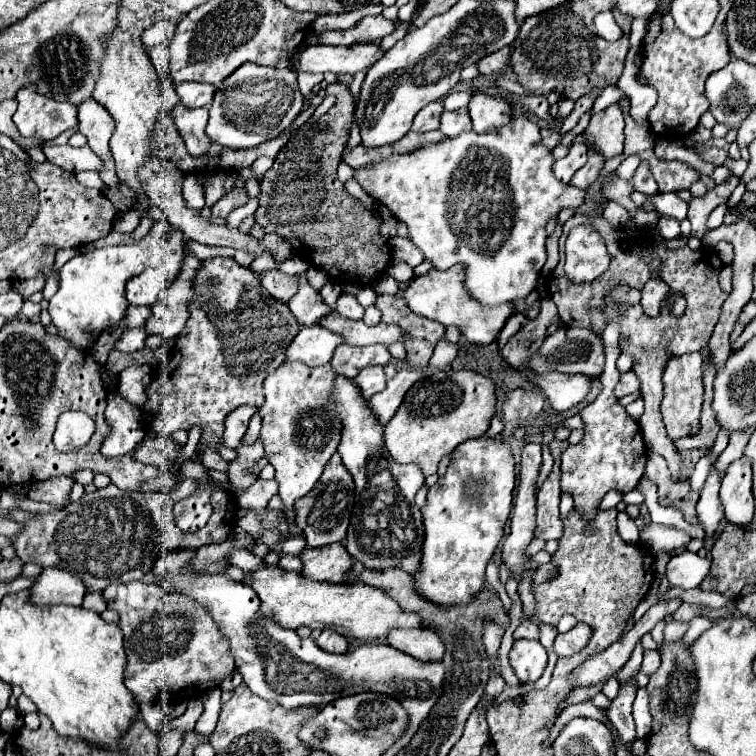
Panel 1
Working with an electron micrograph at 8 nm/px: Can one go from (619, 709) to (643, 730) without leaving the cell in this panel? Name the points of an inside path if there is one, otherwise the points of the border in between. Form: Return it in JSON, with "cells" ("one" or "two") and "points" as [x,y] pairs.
{"cells":"two","points":[[637,737],[635,720],[633,717],[633,703],[636,699],[636,696],[639,694],[640,690]]}

